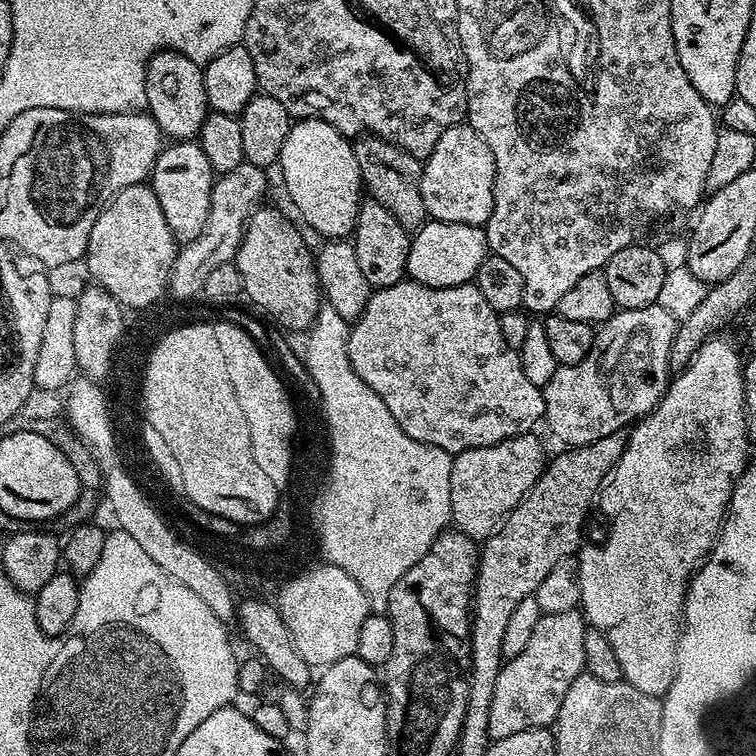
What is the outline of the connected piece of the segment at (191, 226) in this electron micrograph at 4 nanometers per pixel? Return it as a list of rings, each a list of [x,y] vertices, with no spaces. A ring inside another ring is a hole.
[[[191,140],[172,142],[161,147],[152,167],[150,187],[158,198],[158,206],[162,206],[162,214],[166,218],[166,226],[170,226],[170,234],[177,245],[190,243],[198,234],[202,234],[202,226],[206,226],[206,214],[210,214],[210,194],[214,173],[210,166],[210,158],[202,154],[199,143]]]

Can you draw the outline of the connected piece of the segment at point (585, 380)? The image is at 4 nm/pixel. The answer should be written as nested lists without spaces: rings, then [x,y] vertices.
[[[658,303],[645,308],[622,308],[605,324],[599,325],[592,349],[582,362],[557,367],[554,378],[550,378],[542,391],[544,420],[549,430],[561,440],[561,445],[589,444],[615,432],[624,432],[659,404],[670,383],[670,346],[674,346],[677,327],[677,320]]]

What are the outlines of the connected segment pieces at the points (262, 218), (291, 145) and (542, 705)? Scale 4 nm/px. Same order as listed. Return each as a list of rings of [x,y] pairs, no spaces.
[[[267,206],[257,208],[244,227],[244,237],[236,251],[234,263],[242,278],[243,295],[246,300],[248,296],[249,302],[254,307],[261,308],[274,323],[281,324],[281,329],[289,328],[292,332],[302,331],[303,333],[311,329],[316,322],[316,316],[322,307],[322,293],[316,273],[316,258],[313,249],[311,247],[308,249],[303,234],[296,229],[297,221],[291,215],[289,216],[283,216],[276,208],[267,208]]]
[[[296,120],[282,146],[279,168],[284,175],[284,188],[296,207],[295,215],[301,221],[304,219],[318,235],[324,236],[320,238],[348,238],[353,235],[362,201],[362,183],[353,141],[349,137],[343,136],[338,129],[324,120]]]
[[[579,611],[541,615],[522,654],[511,657],[500,669],[494,686],[494,702],[490,702],[489,741],[510,738],[510,734],[522,730],[555,725],[566,690],[574,686],[579,676],[585,675],[586,634],[589,630]]]

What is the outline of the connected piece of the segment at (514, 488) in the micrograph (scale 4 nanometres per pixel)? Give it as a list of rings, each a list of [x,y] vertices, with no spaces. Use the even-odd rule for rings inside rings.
[[[532,432],[503,440],[494,446],[455,453],[450,470],[451,523],[455,531],[464,532],[477,542],[487,540],[524,500],[524,495],[534,482],[538,482],[545,467],[544,444]]]

